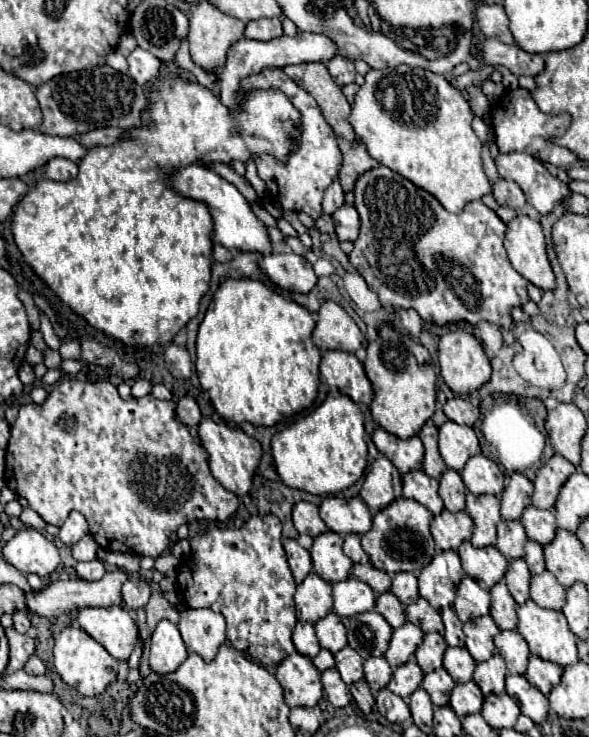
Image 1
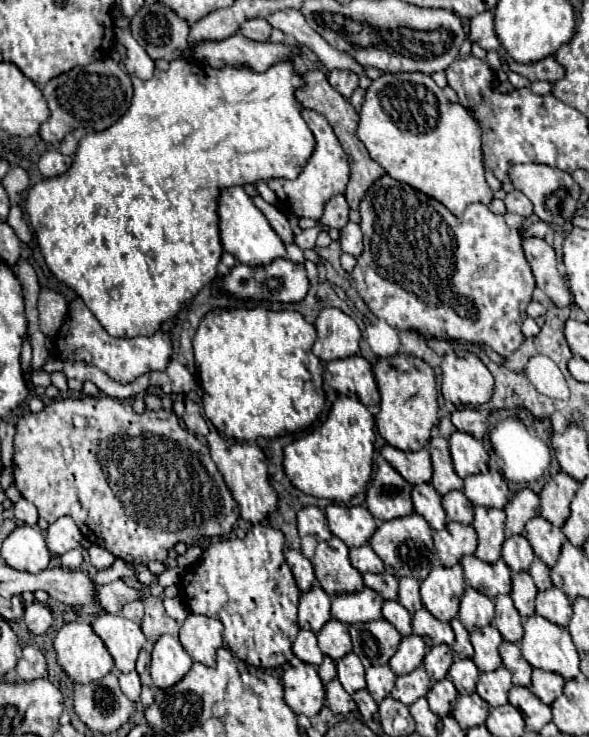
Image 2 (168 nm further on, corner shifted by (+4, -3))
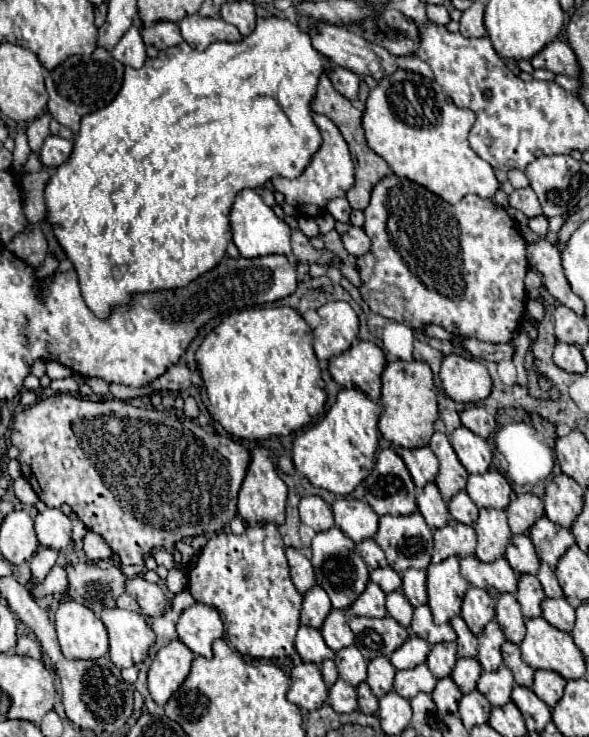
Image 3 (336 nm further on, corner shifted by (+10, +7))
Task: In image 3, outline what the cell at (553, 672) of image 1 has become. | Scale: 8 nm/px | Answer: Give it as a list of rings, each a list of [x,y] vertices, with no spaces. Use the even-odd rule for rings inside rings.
[[[535,670],[535,682],[533,682],[533,692],[547,704],[553,706],[561,698],[561,692],[565,688],[565,678],[559,676],[553,670]]]

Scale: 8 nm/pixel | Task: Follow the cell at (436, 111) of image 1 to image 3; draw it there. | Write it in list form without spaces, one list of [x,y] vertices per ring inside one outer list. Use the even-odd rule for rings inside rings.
[[[401,68],[379,80],[369,92],[363,112],[367,144],[389,164],[393,174],[437,192],[449,204],[467,194],[491,198],[499,188],[493,168],[467,142],[473,122],[475,114],[459,108],[435,80]]]

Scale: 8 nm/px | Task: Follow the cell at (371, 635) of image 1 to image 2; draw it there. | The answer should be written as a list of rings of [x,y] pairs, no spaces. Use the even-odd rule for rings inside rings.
[[[387,620],[351,624],[349,634],[353,640],[353,652],[361,658],[365,668],[387,664],[403,638]]]

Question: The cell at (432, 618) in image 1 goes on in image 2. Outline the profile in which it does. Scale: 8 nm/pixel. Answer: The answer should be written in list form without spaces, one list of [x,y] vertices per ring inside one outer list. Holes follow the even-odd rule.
[[[425,608],[413,614],[413,634],[421,636],[429,648],[437,646],[437,644],[451,646],[451,642],[455,642],[455,634],[453,634],[449,622],[437,620]]]

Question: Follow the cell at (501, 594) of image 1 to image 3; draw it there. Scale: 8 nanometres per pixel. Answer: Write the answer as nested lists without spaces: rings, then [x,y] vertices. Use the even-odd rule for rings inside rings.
[[[513,594],[499,596],[495,606],[495,620],[503,630],[503,634],[507,636],[507,640],[511,640],[513,644],[521,644],[525,636],[525,618],[521,616],[519,604]]]

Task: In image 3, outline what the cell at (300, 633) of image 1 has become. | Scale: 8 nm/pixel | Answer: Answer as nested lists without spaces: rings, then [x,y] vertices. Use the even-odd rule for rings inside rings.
[[[299,626],[295,636],[295,650],[303,658],[303,662],[313,662],[313,664],[321,664],[323,660],[335,656],[335,652],[323,642],[321,632],[311,626]]]

